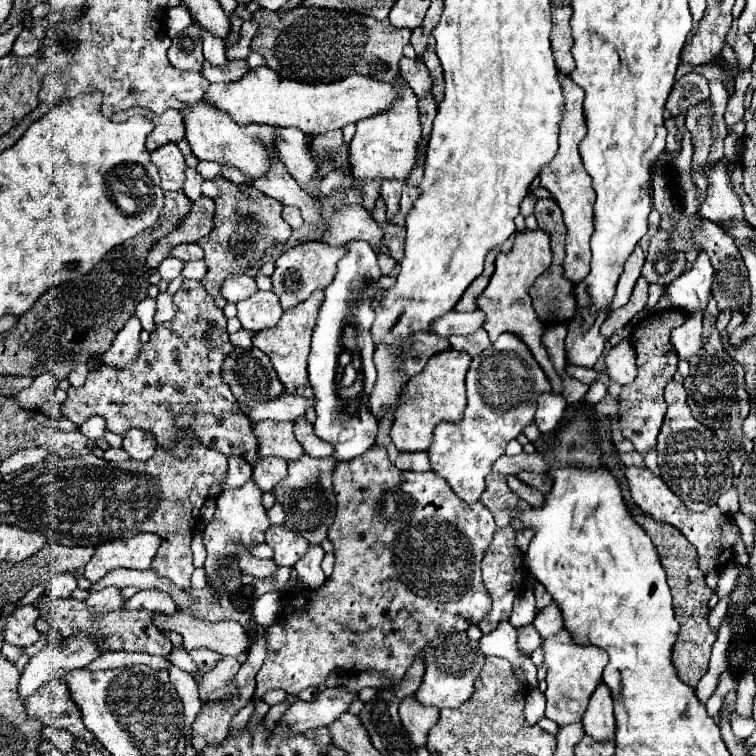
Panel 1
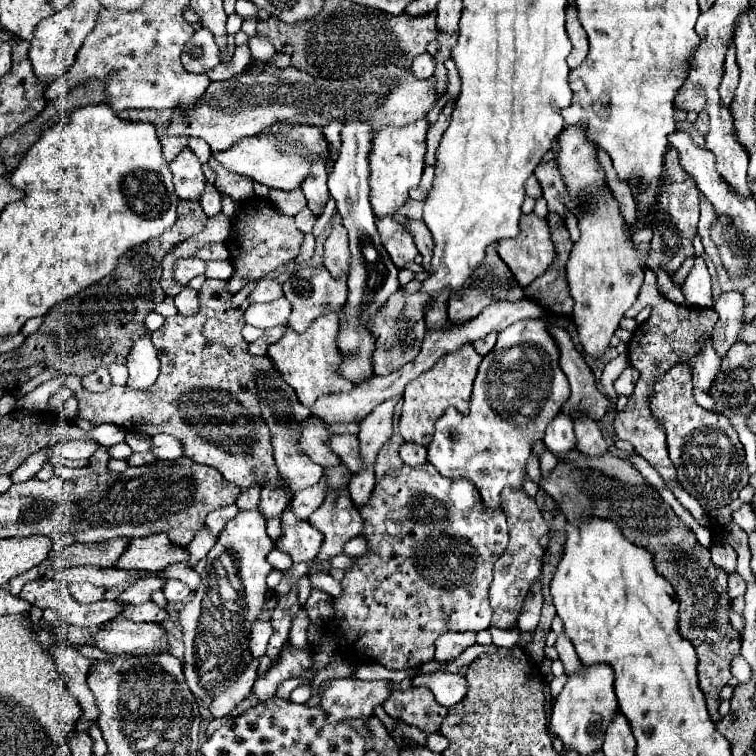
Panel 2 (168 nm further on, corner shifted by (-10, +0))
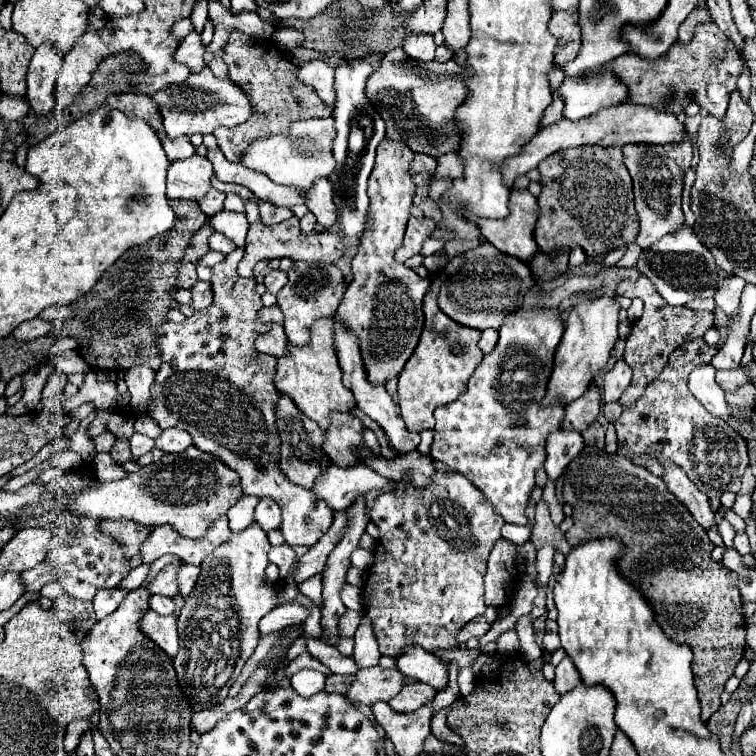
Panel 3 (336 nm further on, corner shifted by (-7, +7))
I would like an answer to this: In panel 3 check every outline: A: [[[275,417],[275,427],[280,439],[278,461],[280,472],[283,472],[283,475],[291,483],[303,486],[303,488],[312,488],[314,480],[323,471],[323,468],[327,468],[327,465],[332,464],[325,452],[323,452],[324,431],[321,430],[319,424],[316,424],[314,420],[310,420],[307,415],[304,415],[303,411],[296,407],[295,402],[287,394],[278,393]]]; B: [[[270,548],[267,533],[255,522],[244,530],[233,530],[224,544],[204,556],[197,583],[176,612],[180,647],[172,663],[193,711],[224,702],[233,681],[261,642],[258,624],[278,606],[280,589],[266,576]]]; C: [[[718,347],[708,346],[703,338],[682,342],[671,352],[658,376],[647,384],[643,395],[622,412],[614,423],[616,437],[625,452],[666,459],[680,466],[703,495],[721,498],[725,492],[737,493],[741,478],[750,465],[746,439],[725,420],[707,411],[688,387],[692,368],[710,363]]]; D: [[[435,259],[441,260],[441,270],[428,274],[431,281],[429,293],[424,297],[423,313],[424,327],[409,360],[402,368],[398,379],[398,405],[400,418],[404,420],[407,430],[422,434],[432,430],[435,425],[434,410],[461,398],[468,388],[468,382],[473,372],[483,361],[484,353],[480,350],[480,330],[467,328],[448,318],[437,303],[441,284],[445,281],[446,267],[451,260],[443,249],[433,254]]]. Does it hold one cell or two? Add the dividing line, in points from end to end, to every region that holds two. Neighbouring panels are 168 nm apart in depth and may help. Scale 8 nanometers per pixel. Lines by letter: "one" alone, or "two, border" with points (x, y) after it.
A: one
B: one
C: one
D: one

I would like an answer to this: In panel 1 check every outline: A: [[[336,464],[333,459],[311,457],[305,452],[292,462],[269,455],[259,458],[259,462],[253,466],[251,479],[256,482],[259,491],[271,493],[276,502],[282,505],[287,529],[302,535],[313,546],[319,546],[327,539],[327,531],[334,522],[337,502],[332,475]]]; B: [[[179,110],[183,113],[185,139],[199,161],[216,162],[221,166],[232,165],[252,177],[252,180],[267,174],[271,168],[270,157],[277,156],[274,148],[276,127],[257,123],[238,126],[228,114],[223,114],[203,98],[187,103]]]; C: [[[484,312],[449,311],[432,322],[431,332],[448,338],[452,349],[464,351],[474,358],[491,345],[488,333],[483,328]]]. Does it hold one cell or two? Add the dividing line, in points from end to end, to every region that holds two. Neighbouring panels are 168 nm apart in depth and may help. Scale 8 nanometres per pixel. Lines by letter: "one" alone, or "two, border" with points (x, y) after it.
A: two, border (287, 462), (286, 474), (274, 486), (271, 492)
B: one
C: two, border (482, 328), (479, 327), (468, 334), (452, 334), (447, 337)

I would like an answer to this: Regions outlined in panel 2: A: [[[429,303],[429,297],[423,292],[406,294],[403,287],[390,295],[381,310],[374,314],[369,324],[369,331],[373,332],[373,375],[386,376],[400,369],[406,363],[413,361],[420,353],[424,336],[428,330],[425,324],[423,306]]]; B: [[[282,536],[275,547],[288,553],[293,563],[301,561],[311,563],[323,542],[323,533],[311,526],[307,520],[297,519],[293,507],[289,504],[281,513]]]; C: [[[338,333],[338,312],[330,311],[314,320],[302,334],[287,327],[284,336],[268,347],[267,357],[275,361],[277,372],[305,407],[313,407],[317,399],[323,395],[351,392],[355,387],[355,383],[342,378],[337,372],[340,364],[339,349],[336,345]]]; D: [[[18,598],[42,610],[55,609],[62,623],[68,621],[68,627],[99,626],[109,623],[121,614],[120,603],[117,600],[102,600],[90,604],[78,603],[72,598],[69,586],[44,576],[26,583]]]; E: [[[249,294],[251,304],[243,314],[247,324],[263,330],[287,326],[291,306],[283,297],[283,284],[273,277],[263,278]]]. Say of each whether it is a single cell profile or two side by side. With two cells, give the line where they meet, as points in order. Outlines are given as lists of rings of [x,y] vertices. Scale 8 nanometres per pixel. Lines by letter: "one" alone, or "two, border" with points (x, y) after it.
A: one
B: one
C: one
D: one
E: two, border (282, 297), (279, 296), (273, 300), (251, 303)

